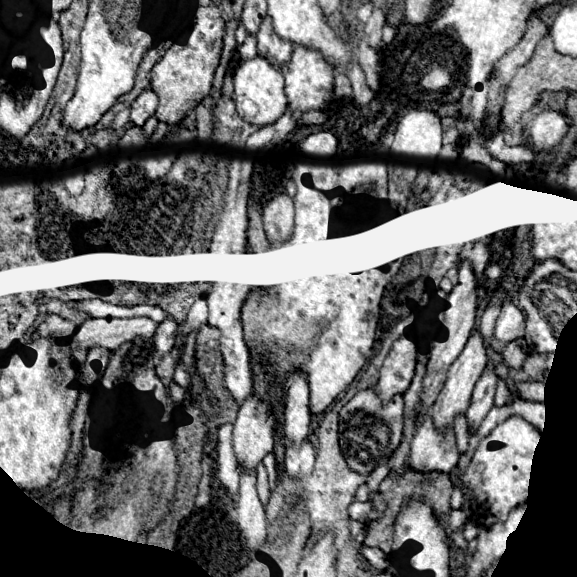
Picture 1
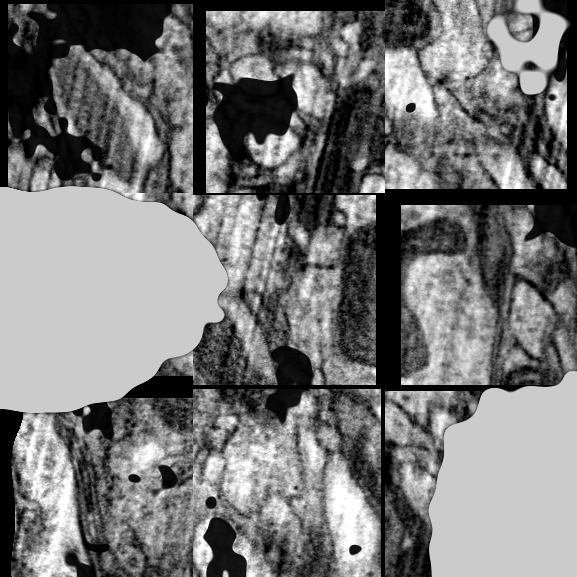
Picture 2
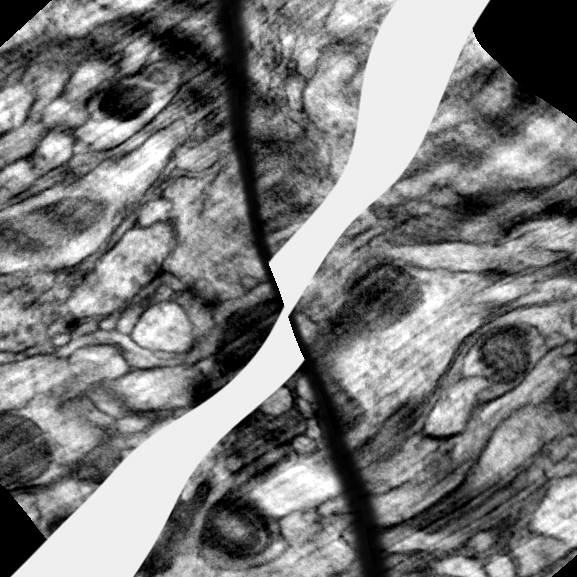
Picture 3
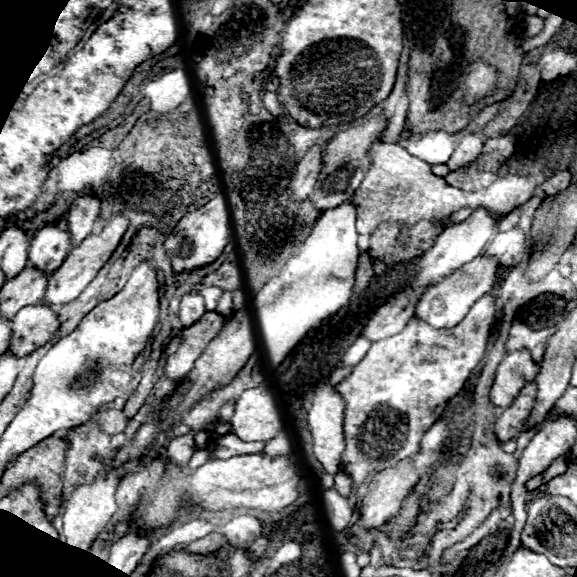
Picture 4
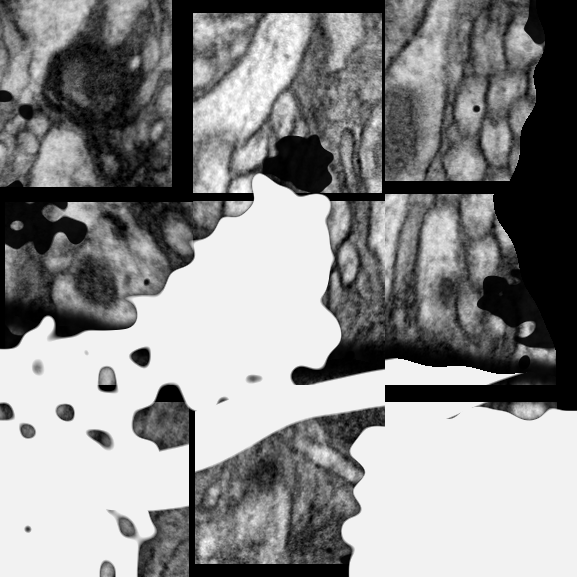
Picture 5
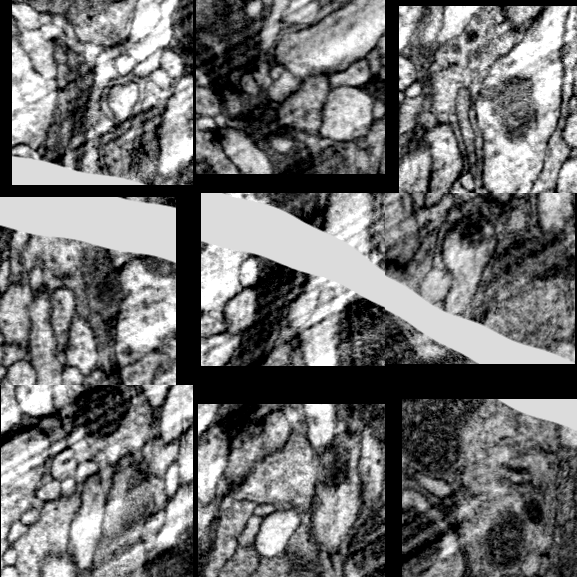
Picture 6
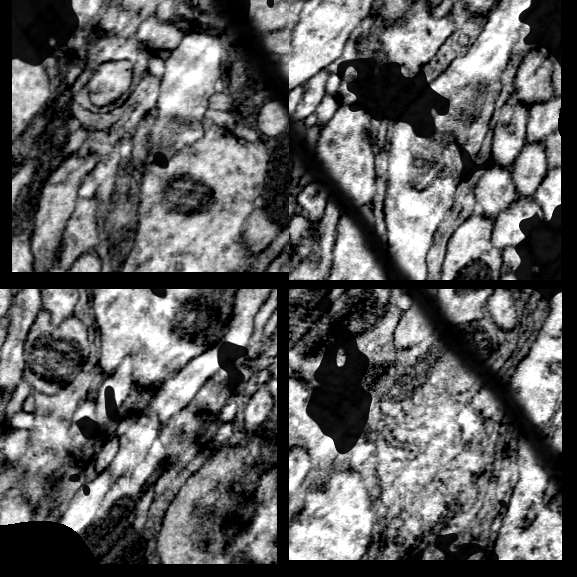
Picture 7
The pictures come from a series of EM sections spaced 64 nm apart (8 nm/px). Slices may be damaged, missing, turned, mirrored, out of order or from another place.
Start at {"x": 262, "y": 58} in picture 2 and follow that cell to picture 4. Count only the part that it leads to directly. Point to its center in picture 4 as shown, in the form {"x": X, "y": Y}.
{"x": 228, "y": 445}

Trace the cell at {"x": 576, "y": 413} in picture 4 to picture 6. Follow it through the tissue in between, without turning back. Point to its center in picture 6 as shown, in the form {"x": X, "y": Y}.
{"x": 13, "y": 353}

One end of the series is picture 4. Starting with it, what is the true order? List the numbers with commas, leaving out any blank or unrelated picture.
4, 6, 5, 1, 7, 3, 2

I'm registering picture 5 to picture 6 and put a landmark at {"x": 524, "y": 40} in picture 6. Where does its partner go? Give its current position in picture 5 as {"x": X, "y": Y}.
{"x": 402, "y": 54}

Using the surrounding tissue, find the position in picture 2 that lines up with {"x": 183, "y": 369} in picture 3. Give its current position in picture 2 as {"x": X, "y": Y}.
{"x": 311, "y": 123}

